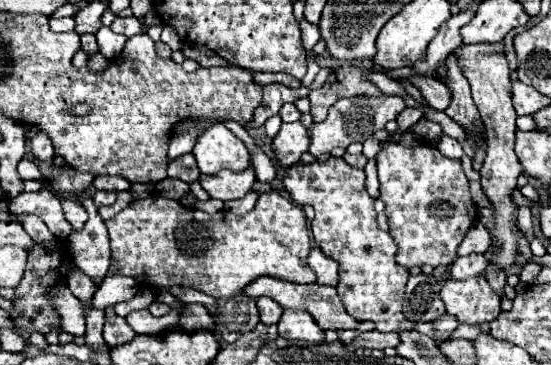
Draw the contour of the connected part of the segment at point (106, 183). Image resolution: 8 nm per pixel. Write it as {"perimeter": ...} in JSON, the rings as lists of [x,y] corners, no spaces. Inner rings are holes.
{"perimeter":[[[96,176],[94,178],[94,188],[96,190],[104,190],[104,192],[122,192],[122,190],[130,190],[130,182],[122,176]]]}

